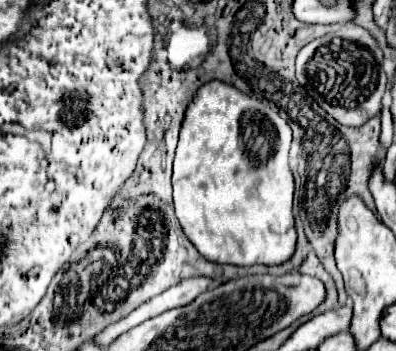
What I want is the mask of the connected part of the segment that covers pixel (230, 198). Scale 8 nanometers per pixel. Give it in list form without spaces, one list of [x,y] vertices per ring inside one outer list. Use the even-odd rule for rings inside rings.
[[[213,80],[201,86],[185,114],[173,162],[175,216],[199,254],[213,264],[279,266],[293,258],[297,228],[293,216],[295,182],[289,168],[291,128],[259,98],[247,96],[231,84]]]

